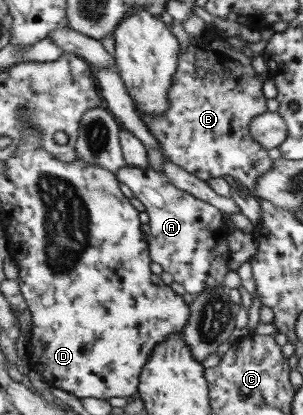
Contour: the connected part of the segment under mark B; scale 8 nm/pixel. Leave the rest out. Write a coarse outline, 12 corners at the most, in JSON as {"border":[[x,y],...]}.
{"border":[[225,33],[180,52],[167,114],[171,162],[254,193],[276,165],[249,130],[263,80]]}

